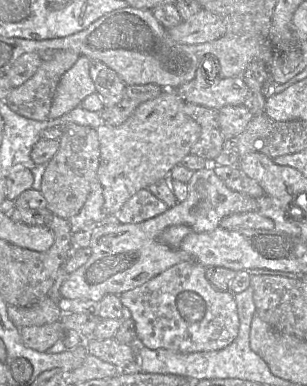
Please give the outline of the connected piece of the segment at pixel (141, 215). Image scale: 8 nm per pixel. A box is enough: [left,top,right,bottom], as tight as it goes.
[113,189,169,224]

